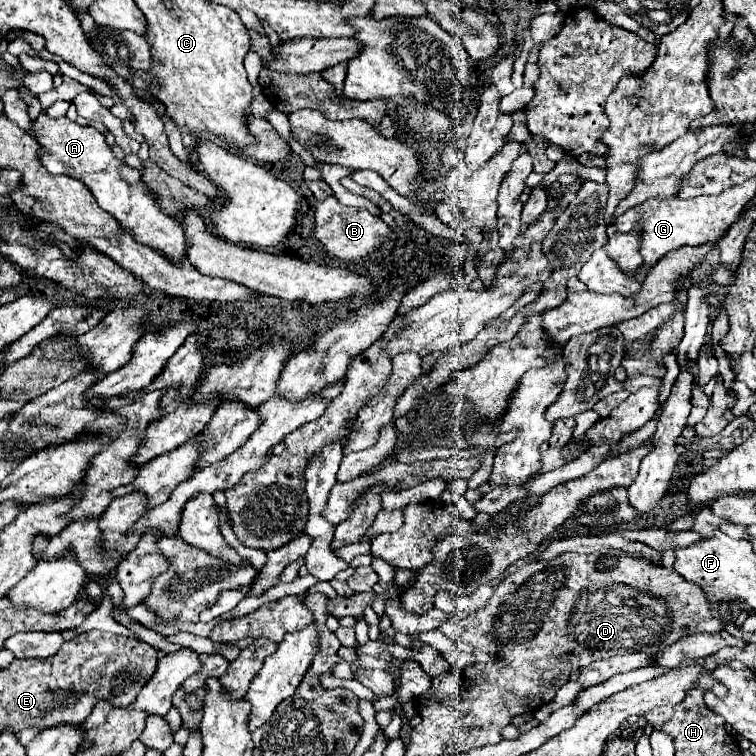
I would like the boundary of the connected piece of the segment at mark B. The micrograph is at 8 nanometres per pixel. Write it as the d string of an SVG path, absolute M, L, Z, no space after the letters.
M335 195L325 197L315 207L315 239L319 239L325 249L339 259L359 259L375 251L389 237L389 227L375 217L365 207L341 205Z

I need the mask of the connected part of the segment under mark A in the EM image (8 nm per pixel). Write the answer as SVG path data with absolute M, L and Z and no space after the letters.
M43 109L39 117L31 121L31 131L35 133L35 139L41 145L39 159L41 163L45 163L49 173L81 179L97 199L99 207L111 213L125 229L129 229L137 241L159 249L173 261L185 257L185 237L179 221L161 213L161 209L155 205L153 195L141 183L139 171L127 167L123 159L117 159L113 149L107 145L105 137L97 129L81 127L67 117L53 119Z

